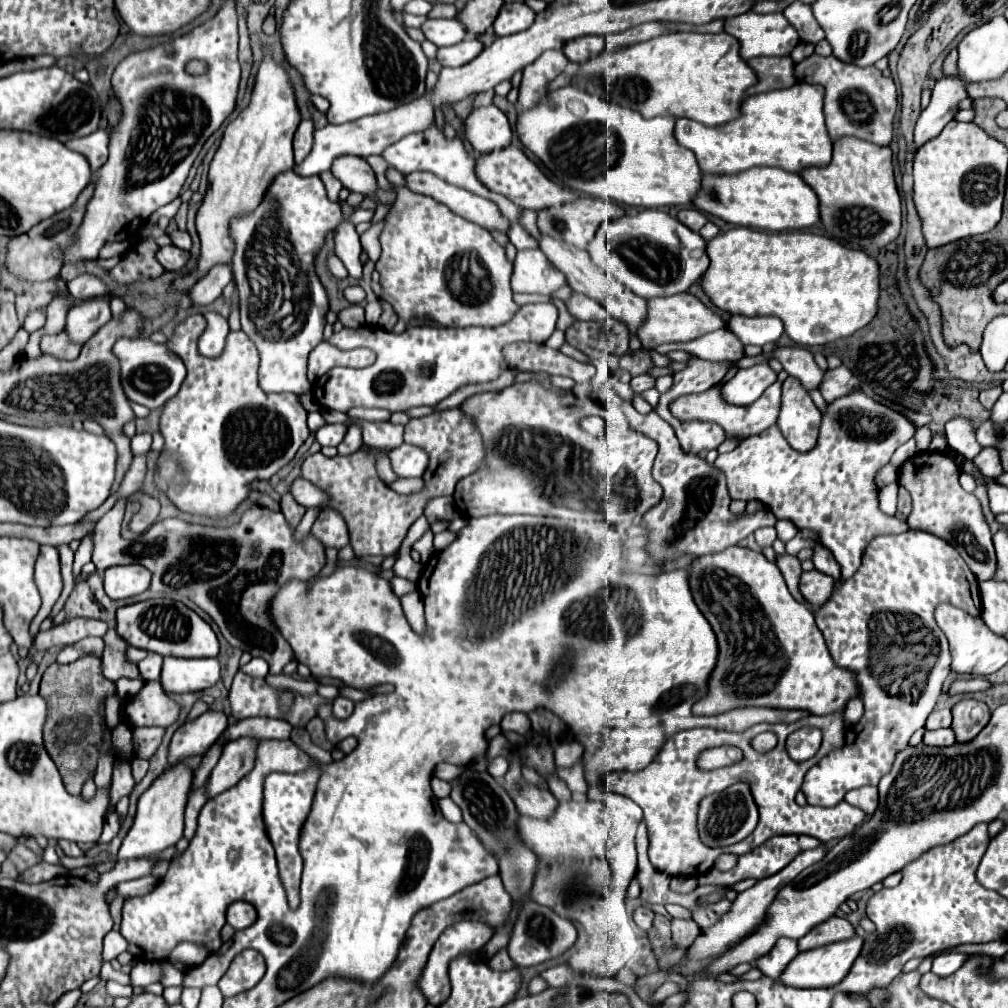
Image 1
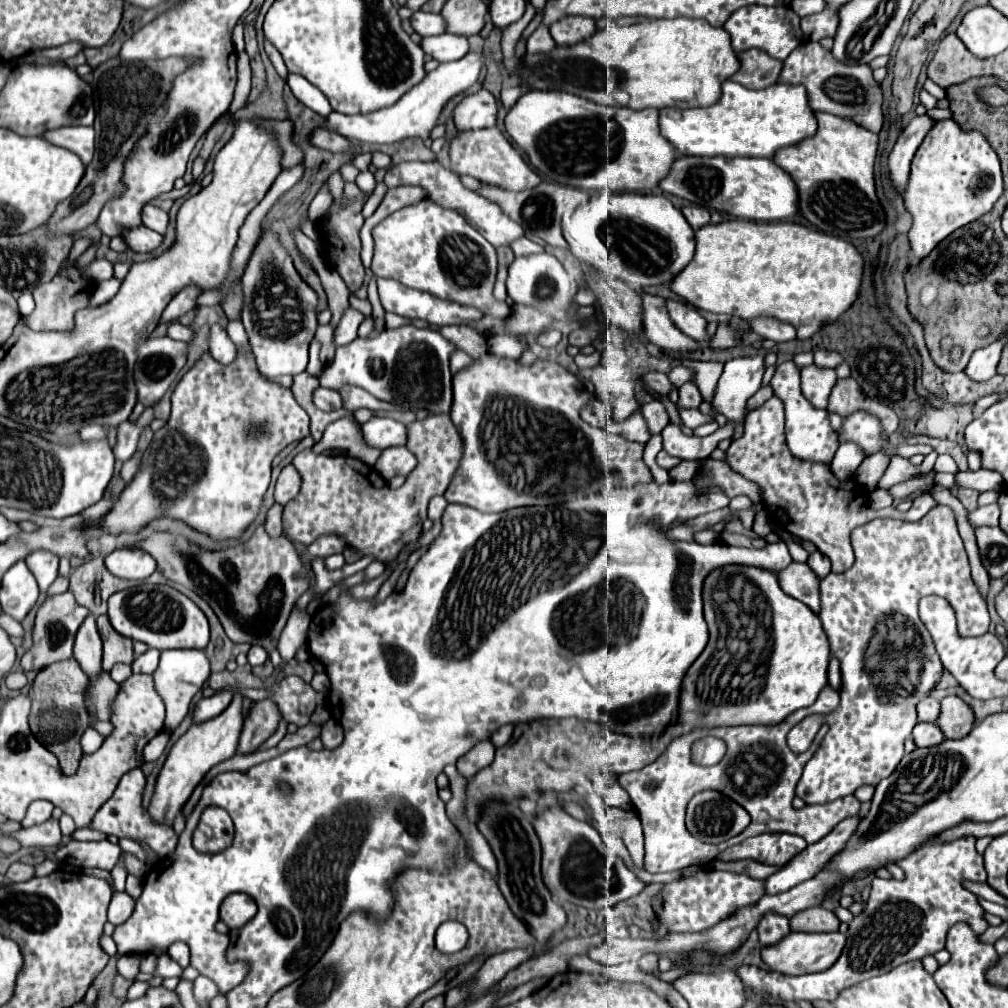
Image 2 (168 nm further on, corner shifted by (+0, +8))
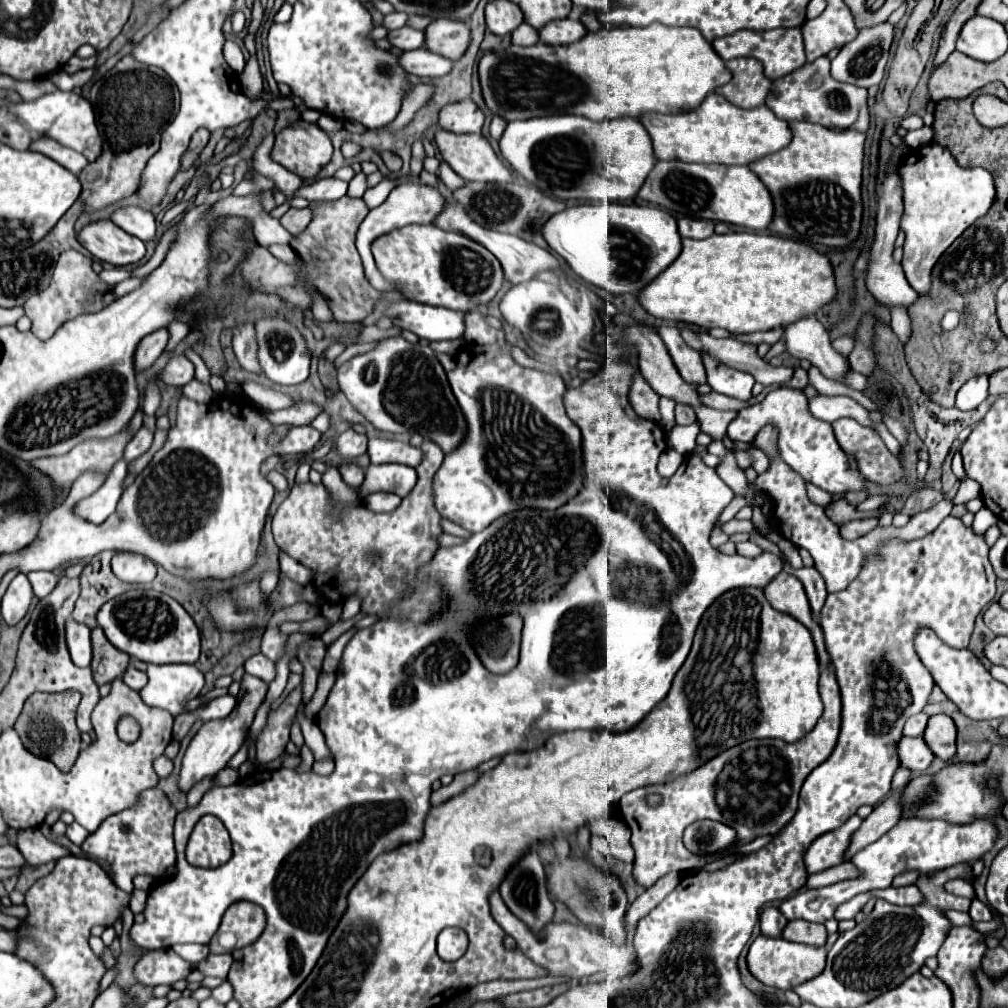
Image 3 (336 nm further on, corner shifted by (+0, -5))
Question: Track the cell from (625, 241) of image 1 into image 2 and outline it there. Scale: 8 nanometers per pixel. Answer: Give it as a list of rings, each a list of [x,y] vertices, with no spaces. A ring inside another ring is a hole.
[[[607,190],[593,194],[589,202],[581,204],[581,208],[575,210],[575,218],[573,222],[567,224],[567,230],[563,222],[563,236],[577,260],[595,266],[607,276],[619,278],[635,288],[667,284],[693,258],[693,230],[687,224],[685,216],[663,194],[633,194],[633,192],[613,194]]]

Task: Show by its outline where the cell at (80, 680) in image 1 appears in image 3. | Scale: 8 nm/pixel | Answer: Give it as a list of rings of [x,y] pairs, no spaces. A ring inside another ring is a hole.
[[[73,689],[61,691],[61,693],[33,693],[25,701],[23,713],[19,715],[15,723],[15,729],[25,749],[37,757],[49,759],[61,771],[69,771],[73,767],[73,761],[79,757],[81,733],[75,725],[75,711],[77,711],[79,701],[81,701],[81,693]]]

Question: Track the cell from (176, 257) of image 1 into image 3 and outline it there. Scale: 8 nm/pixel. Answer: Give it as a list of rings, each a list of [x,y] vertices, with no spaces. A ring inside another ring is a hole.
[[[97,221],[91,223],[87,227],[83,227],[83,231],[77,235],[79,243],[99,261],[107,261],[111,265],[133,265],[137,261],[141,261],[145,257],[145,243],[129,233],[125,233],[121,227],[117,227],[113,221]]]

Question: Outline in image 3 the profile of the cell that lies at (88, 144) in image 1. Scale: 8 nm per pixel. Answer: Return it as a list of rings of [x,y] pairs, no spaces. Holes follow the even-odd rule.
[[[41,137],[41,141],[35,141],[31,145],[31,149],[37,151],[37,153],[43,153],[47,157],[51,157],[53,161],[57,161],[59,165],[63,165],[65,169],[69,169],[75,175],[79,175],[87,167],[87,163],[89,163],[87,157],[81,155],[79,151],[63,147],[61,143],[57,143],[53,139],[47,139],[47,137]]]

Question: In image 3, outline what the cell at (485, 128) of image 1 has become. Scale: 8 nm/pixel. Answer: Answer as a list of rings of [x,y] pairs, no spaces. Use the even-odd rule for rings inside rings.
[[[473,99],[447,105],[439,113],[439,127],[451,133],[481,133],[483,123],[485,115],[473,103]]]

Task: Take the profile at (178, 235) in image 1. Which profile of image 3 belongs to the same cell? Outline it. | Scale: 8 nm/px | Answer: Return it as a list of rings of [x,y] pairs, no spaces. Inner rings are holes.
[[[127,207],[127,209],[119,209],[111,221],[115,225],[119,225],[123,231],[139,237],[141,241],[151,241],[155,237],[155,217],[151,211],[145,211],[141,207]]]

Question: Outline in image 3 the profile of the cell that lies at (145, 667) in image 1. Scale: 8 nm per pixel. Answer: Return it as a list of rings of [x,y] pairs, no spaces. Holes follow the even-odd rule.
[[[129,667],[125,671],[125,675],[123,675],[123,683],[129,685],[131,689],[135,689],[135,691],[141,691],[147,685],[147,673],[143,673],[143,671],[135,669],[135,667]]]

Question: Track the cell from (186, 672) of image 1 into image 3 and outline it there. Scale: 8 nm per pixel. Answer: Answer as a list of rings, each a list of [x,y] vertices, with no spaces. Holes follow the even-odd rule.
[[[149,665],[149,683],[139,691],[149,707],[159,707],[179,717],[187,711],[187,701],[199,697],[205,677],[195,665]]]

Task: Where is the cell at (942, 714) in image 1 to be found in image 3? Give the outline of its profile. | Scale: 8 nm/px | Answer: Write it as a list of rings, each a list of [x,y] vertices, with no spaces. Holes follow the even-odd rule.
[[[917,713],[917,715],[909,717],[909,721],[905,723],[905,729],[903,729],[903,733],[905,733],[907,737],[921,737],[921,735],[925,733],[927,719],[929,719],[929,717],[927,717],[925,713]]]

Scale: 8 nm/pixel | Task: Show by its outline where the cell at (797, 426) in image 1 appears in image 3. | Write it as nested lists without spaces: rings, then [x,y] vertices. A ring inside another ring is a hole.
[[[779,387],[779,389],[769,391],[763,401],[753,403],[737,413],[737,417],[727,427],[727,435],[733,441],[751,443],[757,431],[767,423],[779,429],[779,451],[781,451],[783,461],[787,461],[787,465],[793,471],[797,471],[807,483],[813,483],[829,491],[831,495],[841,495],[845,491],[859,491],[865,487],[861,475],[847,469],[847,457],[833,435],[831,423],[815,419],[809,413],[807,397],[803,395],[801,389]]]

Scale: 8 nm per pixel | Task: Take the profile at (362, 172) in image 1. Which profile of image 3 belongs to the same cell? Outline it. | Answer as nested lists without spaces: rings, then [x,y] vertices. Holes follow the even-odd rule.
[[[297,121],[275,137],[271,157],[299,177],[313,177],[329,161],[331,141],[315,123]]]

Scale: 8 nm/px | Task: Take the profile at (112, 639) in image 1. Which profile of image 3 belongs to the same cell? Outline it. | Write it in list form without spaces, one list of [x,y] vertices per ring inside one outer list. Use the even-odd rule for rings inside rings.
[[[101,627],[93,629],[91,641],[93,641],[91,669],[93,669],[93,677],[95,677],[97,685],[105,685],[105,683],[121,677],[127,671],[131,657],[123,651],[117,651],[117,647],[113,647],[107,641]]]

